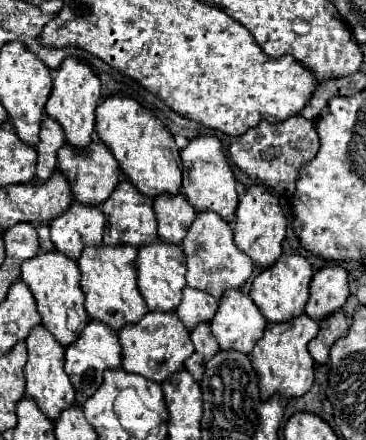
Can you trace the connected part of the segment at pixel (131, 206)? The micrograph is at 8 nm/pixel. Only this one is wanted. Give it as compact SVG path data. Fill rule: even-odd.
M121 181L113 195L101 205L101 211L107 219L105 223L105 245L131 245L131 247L143 247L147 243L153 243L157 239L157 221L153 215L153 201L149 197L143 197L129 181Z

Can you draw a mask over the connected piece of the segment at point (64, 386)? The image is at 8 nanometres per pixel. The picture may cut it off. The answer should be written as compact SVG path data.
M37 325L31 335L27 337L27 351L29 361L25 365L25 379L27 379L27 397L37 403L37 407L51 419L57 421L59 415L75 405L75 389L71 387L67 373L63 371L63 347L55 343L55 337L43 327Z

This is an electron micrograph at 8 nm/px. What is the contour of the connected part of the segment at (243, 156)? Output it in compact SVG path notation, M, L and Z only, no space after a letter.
M301 115L289 117L281 123L259 123L257 127L249 129L245 135L237 137L229 145L231 161L247 173L251 179L259 179L267 189L271 189L275 195L291 197L295 191L299 167L303 163L309 163L319 151L319 137L311 121L303 119Z

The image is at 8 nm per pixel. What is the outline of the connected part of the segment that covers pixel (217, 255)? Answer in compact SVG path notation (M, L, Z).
M197 213L181 249L187 259L187 287L205 291L217 301L227 289L241 289L253 273L253 261L247 259L247 255L243 255L243 251L239 251L233 243L233 227L217 213Z

